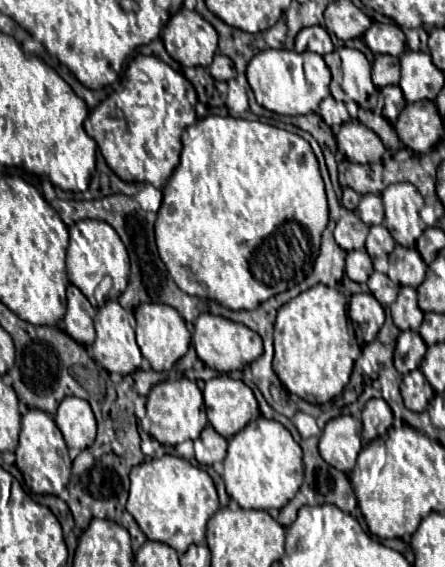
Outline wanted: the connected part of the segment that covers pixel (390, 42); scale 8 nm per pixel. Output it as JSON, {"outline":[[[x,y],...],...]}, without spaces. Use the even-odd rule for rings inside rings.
{"outline":[[[372,23],[372,27],[364,33],[364,41],[374,55],[400,57],[406,51],[404,33],[394,23]]]}

